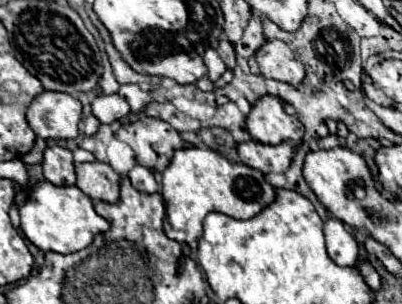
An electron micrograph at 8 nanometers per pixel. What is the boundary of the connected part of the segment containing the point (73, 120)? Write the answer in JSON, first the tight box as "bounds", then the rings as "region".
{"bounds":[27,91,81,139],"region":[[[43,91],[27,109],[27,123],[41,139],[75,139],[79,135],[81,101],[57,91]]]}

